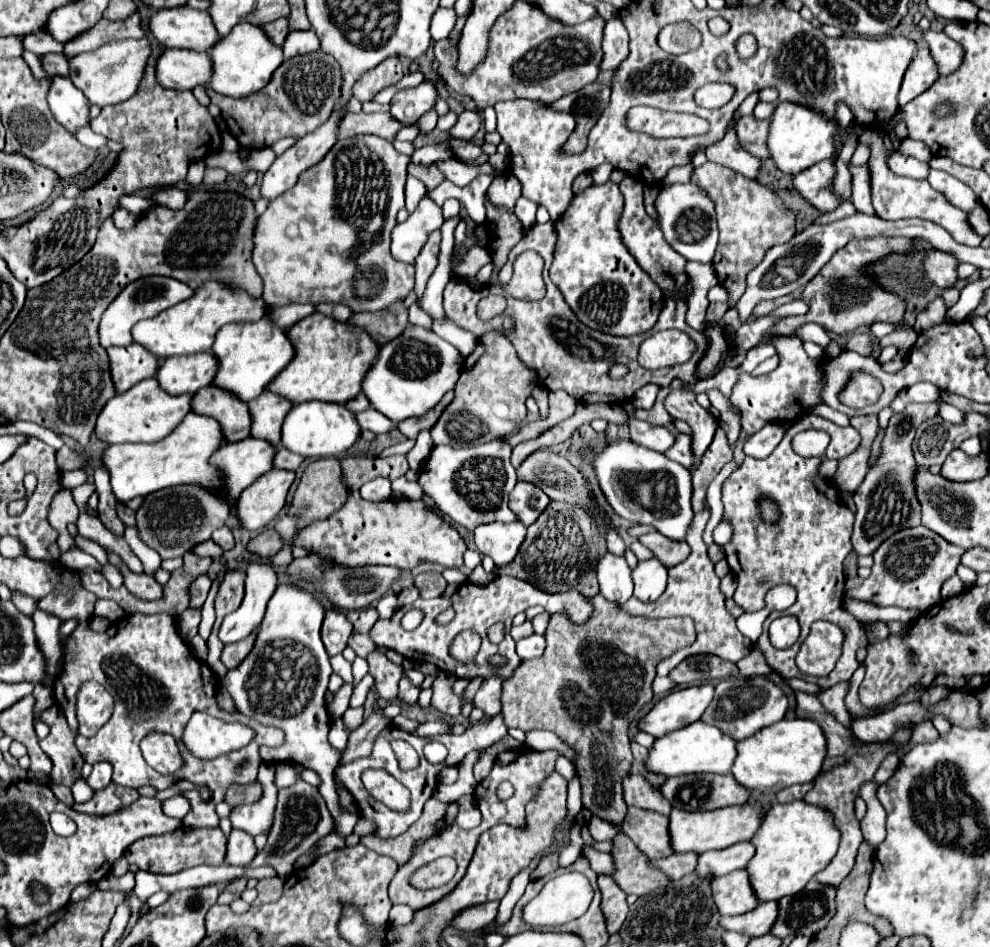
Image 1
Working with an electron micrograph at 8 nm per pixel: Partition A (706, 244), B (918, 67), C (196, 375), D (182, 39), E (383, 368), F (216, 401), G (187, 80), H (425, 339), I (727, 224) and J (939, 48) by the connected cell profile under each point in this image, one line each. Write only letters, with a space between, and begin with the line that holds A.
A
B
C
D
E H
F
G
I
J

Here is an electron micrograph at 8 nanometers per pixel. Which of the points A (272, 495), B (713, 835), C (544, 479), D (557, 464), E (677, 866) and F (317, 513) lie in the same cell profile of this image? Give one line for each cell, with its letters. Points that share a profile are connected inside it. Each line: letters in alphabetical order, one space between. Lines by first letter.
A
B
C D
E
F

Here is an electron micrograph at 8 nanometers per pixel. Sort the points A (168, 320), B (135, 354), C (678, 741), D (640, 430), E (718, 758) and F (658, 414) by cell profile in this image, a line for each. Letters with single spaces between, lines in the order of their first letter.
A
B
C E
D
F

